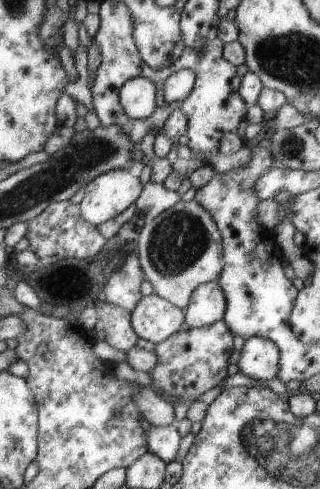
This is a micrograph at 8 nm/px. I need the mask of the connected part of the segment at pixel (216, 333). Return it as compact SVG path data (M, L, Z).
M219 320L209 327L179 330L165 341L156 344L153 353L157 355L159 363L149 373L149 377L157 393L175 397L174 401L169 402L175 409L181 403L192 404L205 391L217 387L228 377L227 367L234 350L233 337L225 322Z

